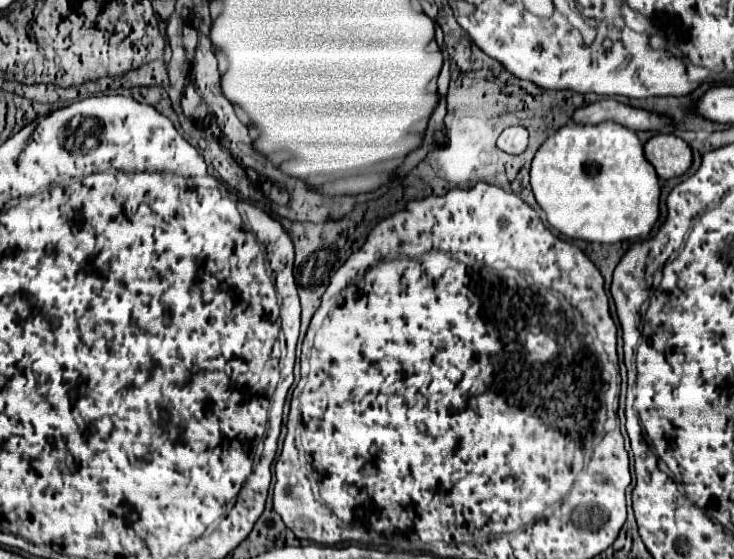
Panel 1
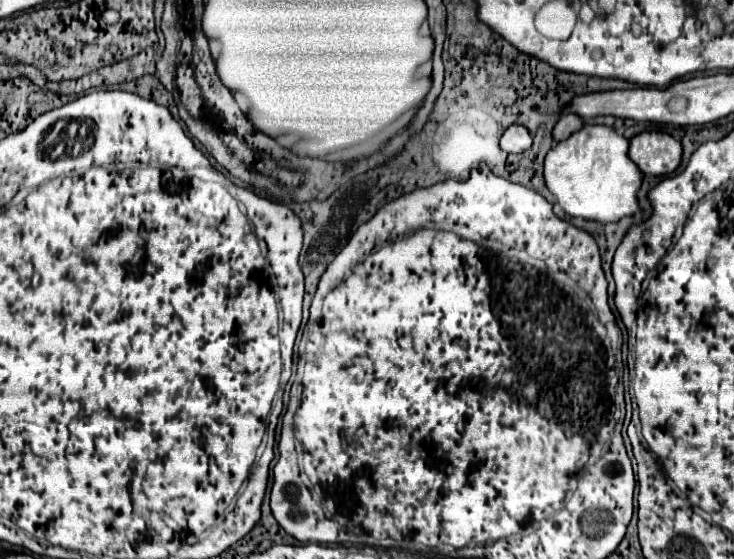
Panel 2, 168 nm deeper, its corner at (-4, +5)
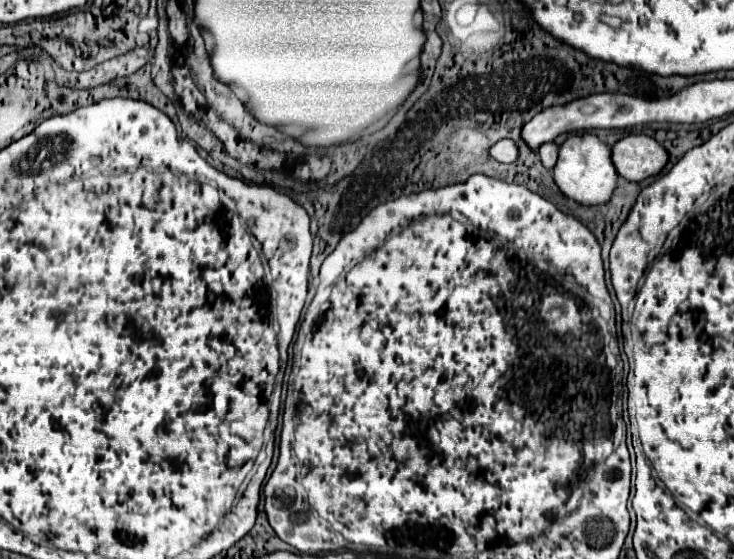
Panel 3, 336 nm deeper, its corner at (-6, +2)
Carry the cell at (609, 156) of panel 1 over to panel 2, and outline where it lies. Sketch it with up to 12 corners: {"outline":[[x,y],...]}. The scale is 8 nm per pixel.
{"outline":[[586,124],[544,158],[544,182],[582,220],[640,212],[630,140]]}

